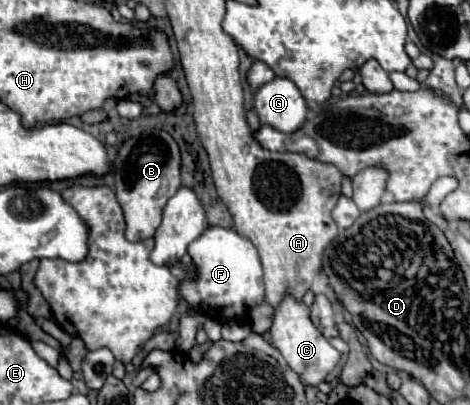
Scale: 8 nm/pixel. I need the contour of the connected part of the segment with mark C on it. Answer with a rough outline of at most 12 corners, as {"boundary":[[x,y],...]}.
{"boundary":[[286,292],[272,312],[272,344],[304,384],[340,360]]}

